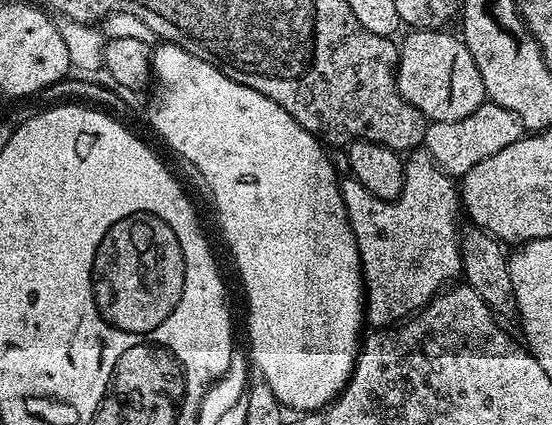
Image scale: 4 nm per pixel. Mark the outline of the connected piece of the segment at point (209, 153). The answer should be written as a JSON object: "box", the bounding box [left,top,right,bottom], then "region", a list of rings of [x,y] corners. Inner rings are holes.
{"box":[149,45,365,409],"region":[[[161,45],[161,48],[156,48],[153,55],[153,69],[155,72],[155,87],[157,83],[157,96],[153,99],[153,104],[149,107],[149,123],[153,127],[157,127],[157,131],[161,134],[161,139],[174,151],[177,155],[182,155],[191,166],[197,167],[199,174],[205,178],[205,183],[209,186],[209,191],[213,194],[213,207],[217,210],[217,223],[221,226],[221,235],[225,238],[225,243],[229,246],[229,251],[233,254],[233,263],[237,266],[237,271],[241,274],[241,283],[245,286],[245,295],[249,298],[249,351],[251,356],[252,366],[258,367],[261,370],[260,378],[271,385],[271,393],[275,393],[275,397],[281,402],[282,408],[290,409],[289,407],[301,407],[297,409],[320,409],[325,406],[326,402],[334,398],[335,393],[340,392],[344,384],[349,382],[351,368],[357,363],[357,353],[359,350],[359,335],[357,339],[357,319],[359,321],[365,319],[365,281],[359,277],[359,260],[357,257],[357,246],[355,245],[355,233],[349,231],[349,218],[347,217],[347,209],[341,206],[341,185],[335,181],[335,172],[332,161],[328,159],[326,152],[323,150],[317,151],[319,140],[316,135],[309,134],[307,129],[303,129],[299,125],[299,121],[295,121],[291,117],[291,113],[282,111],[270,103],[267,97],[254,93],[249,87],[242,87],[233,79],[224,78],[220,71],[204,61],[199,61],[194,55],[186,55],[181,48],[172,45]]]}

